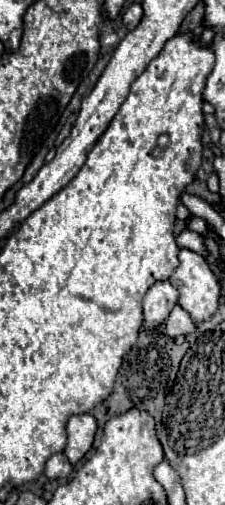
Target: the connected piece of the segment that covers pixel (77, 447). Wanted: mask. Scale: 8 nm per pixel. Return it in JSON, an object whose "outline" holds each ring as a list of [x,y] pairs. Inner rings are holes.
{"outline":[[[90,413],[72,415],[66,423],[66,433],[68,433],[68,443],[64,455],[70,459],[70,463],[76,463],[92,447],[94,433],[96,433],[96,419]]]}

